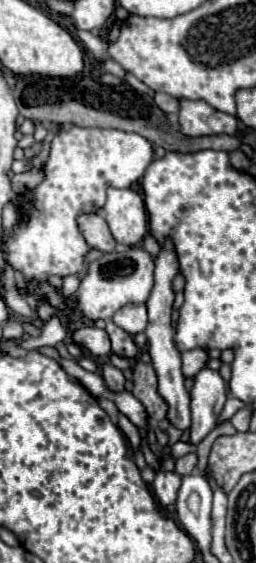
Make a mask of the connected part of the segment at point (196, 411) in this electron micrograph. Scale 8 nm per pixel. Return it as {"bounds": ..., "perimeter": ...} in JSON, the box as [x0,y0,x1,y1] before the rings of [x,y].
{"bounds":[190,367,226,445],"perimeter":[[[204,367],[190,389],[190,443],[198,445],[218,423],[220,411],[226,403],[226,383],[218,371]]]}

